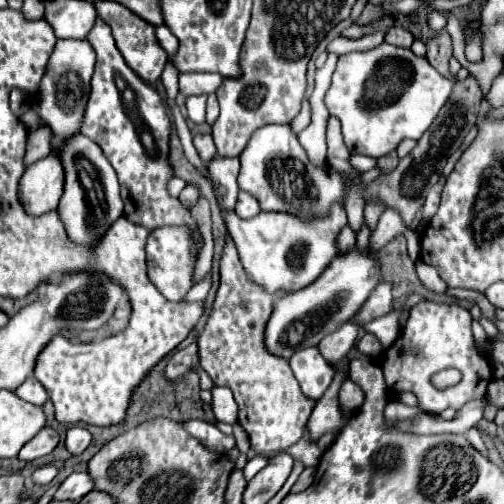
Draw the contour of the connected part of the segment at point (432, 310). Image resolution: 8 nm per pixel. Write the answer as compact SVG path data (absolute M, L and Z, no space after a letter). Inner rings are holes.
M421 302L411 308L409 320L393 346L385 352L381 364L385 382L391 394L411 392L419 400L419 408L427 414L441 414L447 408L461 410L463 404L471 400L485 400L485 388L491 380L491 366L487 358L477 352L471 336L471 314L457 304L437 304ZM399 350L399 354L397 354ZM457 368L461 372L461 382L445 388L443 392L431 384L433 374L439 370Z

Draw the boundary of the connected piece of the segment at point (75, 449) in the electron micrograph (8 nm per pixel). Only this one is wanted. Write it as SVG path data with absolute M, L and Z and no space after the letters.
M71 426L67 430L67 436L65 436L65 448L71 452L71 454L81 454L91 442L91 434L81 428L81 426Z

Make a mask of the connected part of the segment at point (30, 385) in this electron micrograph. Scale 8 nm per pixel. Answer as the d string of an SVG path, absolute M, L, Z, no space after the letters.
M29 376L29 378L15 390L15 394L17 394L21 400L29 402L29 404L43 406L43 404L47 402L47 392L45 392L45 388L35 380L35 376Z

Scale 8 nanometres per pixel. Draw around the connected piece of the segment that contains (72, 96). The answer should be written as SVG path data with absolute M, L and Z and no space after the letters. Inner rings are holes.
M57 40L47 64L47 72L41 80L37 100L33 102L33 108L61 138L77 134L81 126L85 104L91 92L89 82L93 76L93 66L95 66L95 50L87 40Z

